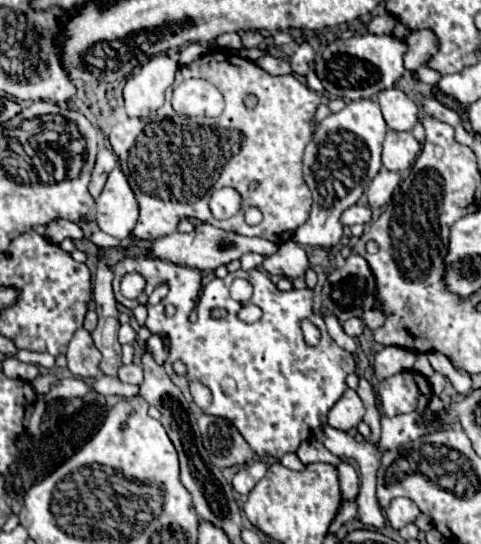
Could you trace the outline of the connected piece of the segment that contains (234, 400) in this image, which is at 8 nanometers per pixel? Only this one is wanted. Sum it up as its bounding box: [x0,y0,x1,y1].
[114,256,356,458]

